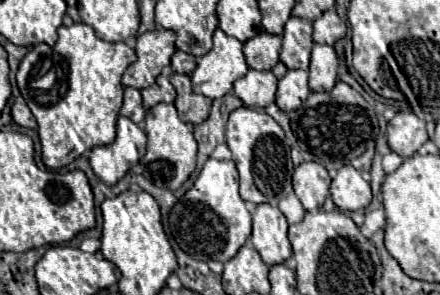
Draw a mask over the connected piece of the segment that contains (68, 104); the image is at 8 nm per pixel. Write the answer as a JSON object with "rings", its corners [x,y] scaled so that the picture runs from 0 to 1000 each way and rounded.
{"rings":[[[189,75],[139,88],[125,156],[84,149],[48,203],[39,292],[84,407],[98,556],[107,569],[143,569],[198,502],[207,508],[261,475],[266,400],[280,359],[275,258],[302,210],[307,169],[298,156],[284,142],[234,142]]]}

